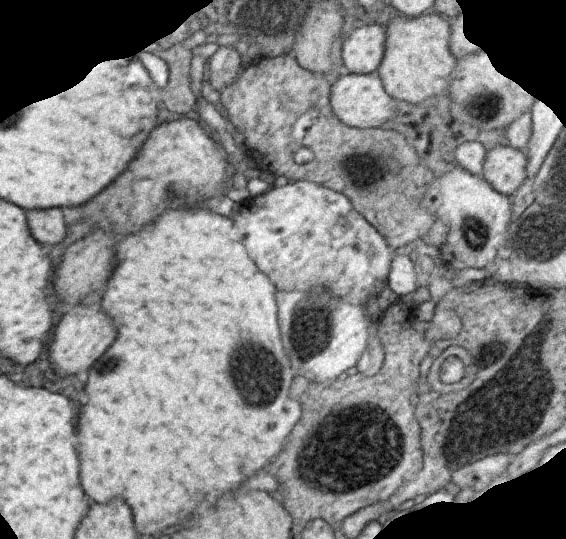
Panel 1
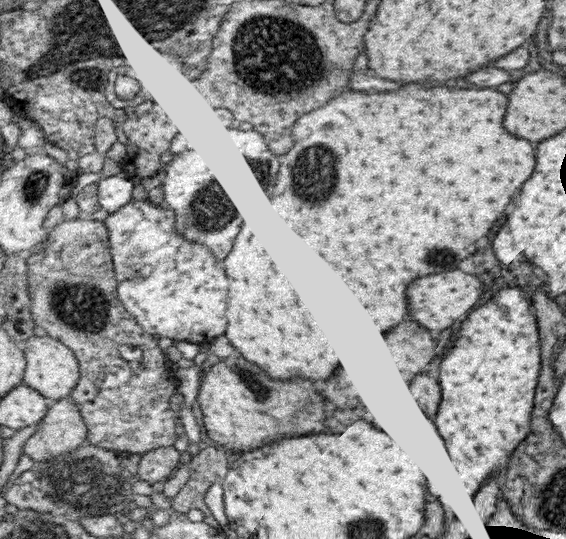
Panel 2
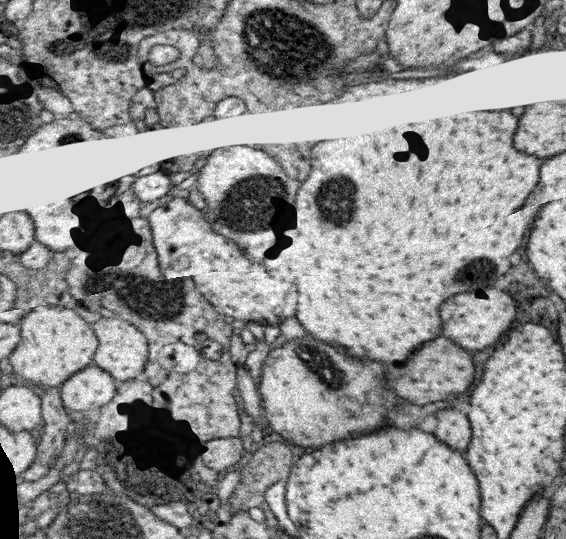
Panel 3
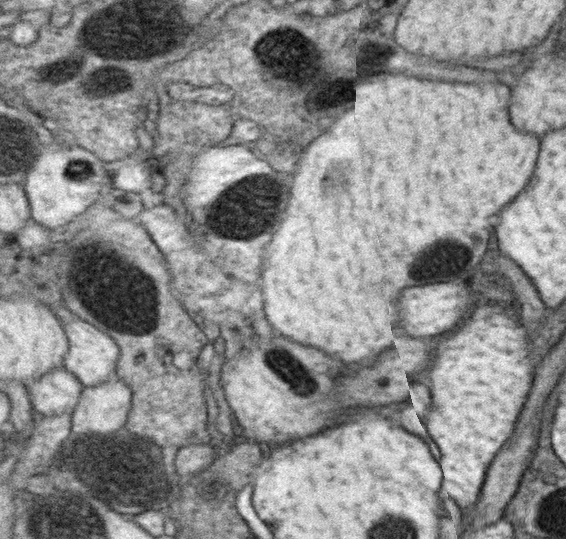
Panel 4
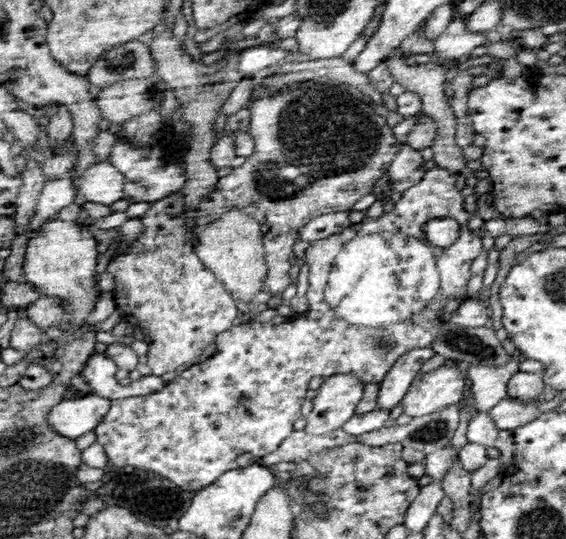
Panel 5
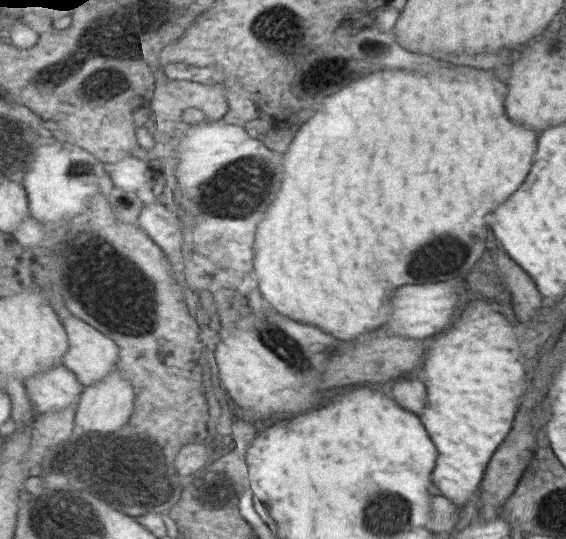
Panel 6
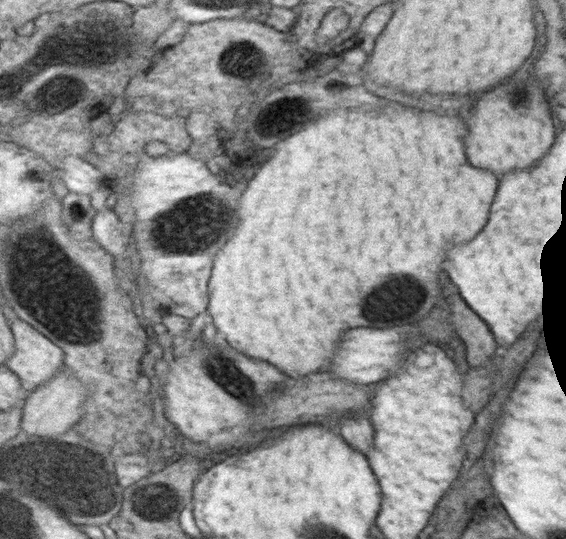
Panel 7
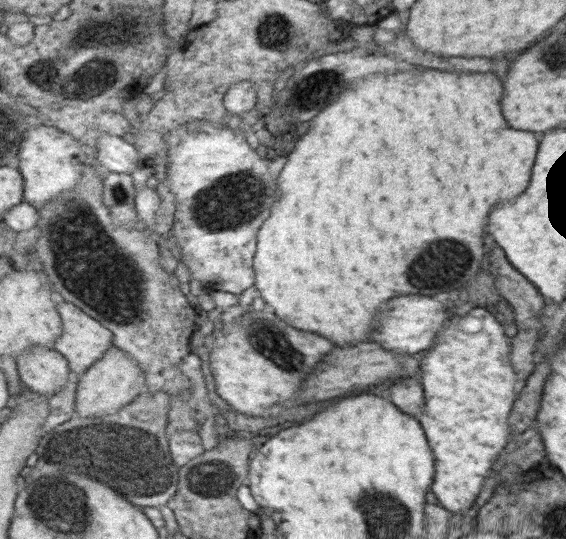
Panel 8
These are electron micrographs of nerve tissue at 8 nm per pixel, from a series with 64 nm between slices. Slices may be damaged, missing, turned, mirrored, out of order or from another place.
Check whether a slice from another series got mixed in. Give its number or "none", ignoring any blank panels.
5

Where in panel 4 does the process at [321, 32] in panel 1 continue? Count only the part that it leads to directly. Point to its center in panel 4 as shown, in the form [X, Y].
[105, 409]

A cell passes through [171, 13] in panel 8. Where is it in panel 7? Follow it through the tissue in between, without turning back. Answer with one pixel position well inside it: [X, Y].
[151, 21]

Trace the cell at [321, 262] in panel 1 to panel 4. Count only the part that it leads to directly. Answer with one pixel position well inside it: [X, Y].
[205, 290]

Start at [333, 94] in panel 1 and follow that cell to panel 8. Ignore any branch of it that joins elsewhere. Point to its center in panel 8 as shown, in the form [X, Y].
[84, 340]

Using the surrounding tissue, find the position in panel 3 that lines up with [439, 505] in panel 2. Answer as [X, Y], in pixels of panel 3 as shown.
[495, 531]

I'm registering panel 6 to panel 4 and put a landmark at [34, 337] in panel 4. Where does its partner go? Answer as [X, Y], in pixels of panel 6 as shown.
[36, 338]

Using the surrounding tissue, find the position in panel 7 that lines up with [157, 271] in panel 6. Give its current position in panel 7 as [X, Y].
[108, 280]

